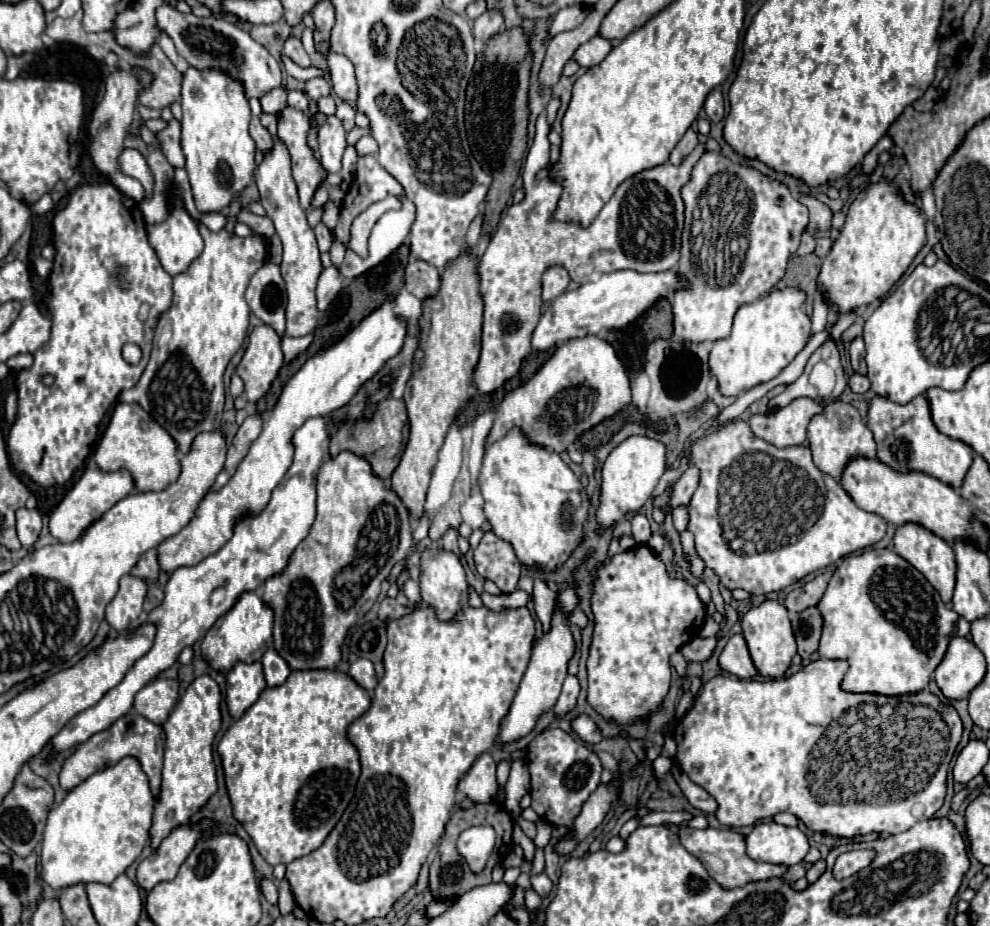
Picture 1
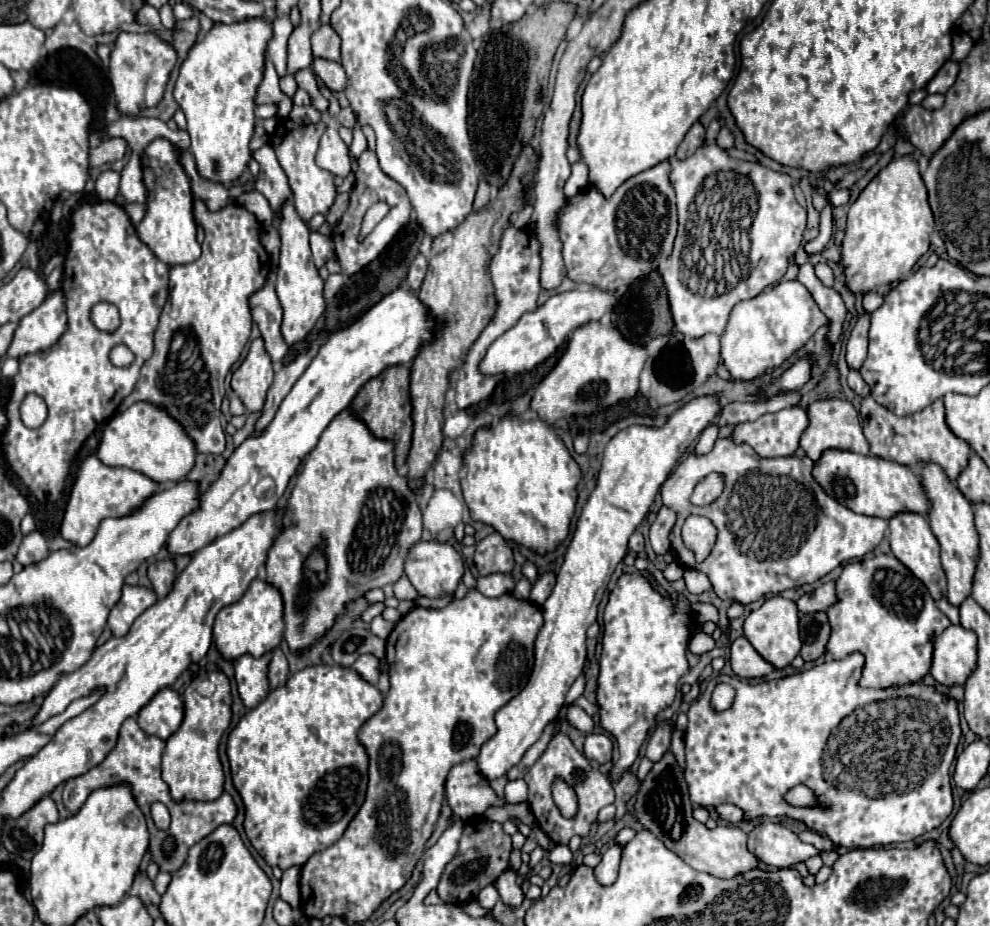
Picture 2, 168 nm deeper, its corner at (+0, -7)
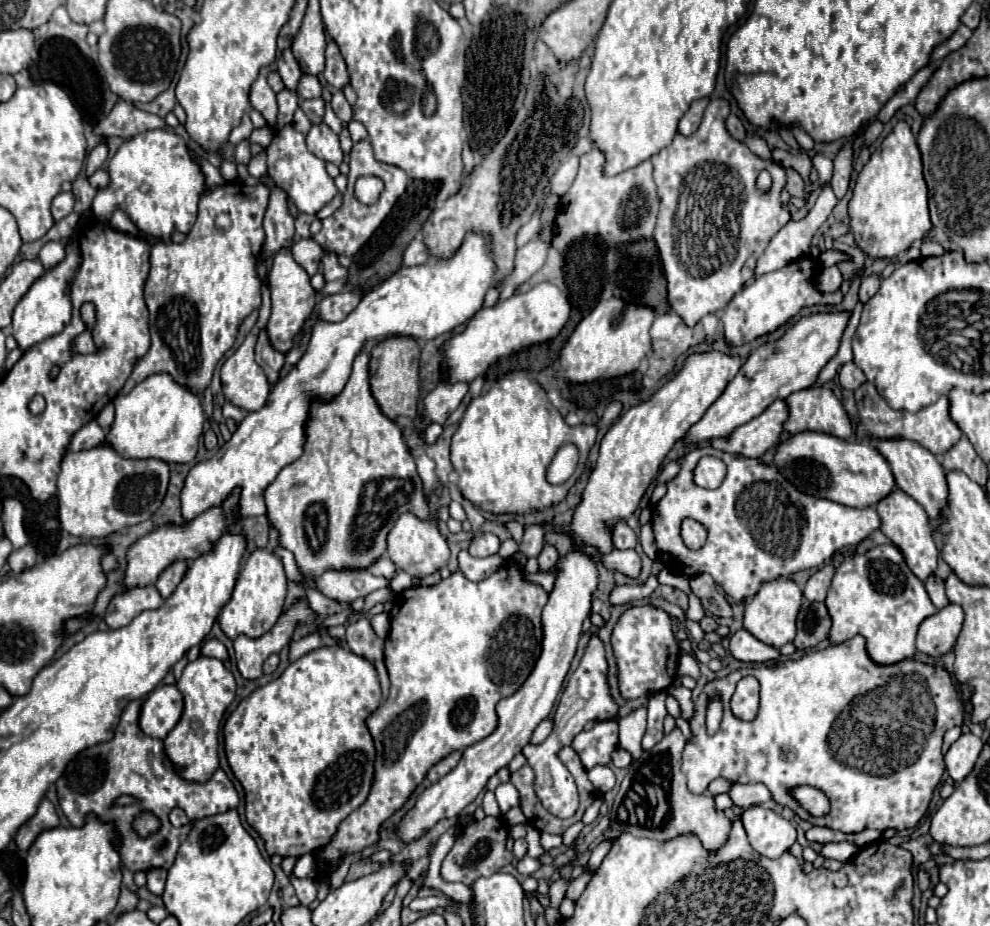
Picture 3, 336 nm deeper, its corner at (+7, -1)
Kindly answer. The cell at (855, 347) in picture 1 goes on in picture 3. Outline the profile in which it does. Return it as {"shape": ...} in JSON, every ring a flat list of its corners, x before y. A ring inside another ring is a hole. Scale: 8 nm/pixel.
{"shape":[[869,276,861,280,861,290,859,290,859,302,865,304,877,290,879,290,879,276]]}

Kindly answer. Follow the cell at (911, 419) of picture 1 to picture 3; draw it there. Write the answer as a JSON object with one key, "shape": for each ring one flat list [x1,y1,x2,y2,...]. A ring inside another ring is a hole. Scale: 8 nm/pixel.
{"shape":[[865,382,855,390,855,400,857,400,857,410,859,410,859,422,857,422,857,440,915,440,935,456,945,454,959,442,961,430,957,424,949,418,949,400,947,396,939,398,935,404,921,408,919,412,895,412,887,406,887,402,879,396,875,386,871,382]]}

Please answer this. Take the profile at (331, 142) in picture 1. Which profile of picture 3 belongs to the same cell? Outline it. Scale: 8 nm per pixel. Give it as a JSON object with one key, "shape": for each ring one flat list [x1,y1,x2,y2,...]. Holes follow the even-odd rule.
{"shape":[[325,122,315,124,309,130,307,146,309,146,311,154,315,154,317,158,321,158,325,162,333,162,335,166,339,166,343,162,343,152,339,148,339,138]]}

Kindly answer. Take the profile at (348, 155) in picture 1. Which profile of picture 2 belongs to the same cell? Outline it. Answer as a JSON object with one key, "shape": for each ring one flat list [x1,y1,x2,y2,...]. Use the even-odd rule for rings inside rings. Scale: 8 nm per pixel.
{"shape":[[356,126,356,128,354,128,354,140,352,140,352,144,350,144,350,156,356,156,356,158,358,158,364,150,366,150,366,136,362,134,360,126]]}

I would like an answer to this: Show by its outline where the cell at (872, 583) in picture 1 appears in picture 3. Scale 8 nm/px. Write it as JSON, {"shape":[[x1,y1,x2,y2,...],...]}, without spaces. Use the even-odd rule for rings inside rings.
{"shape":[[893,544,875,546,865,554,845,560,833,576,825,606,833,620,829,632,831,644,841,644,861,634,867,642,869,658,879,666,913,658,917,652,915,636,919,624,937,612,927,596,925,584,909,570,903,554]]}

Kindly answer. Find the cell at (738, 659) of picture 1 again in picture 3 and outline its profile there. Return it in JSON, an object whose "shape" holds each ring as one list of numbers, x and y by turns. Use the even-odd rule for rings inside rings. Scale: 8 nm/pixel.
{"shape":[[743,628,731,636,729,652,733,654,733,658,737,658,741,662,767,662,767,660,775,660,779,656,777,648,759,642,755,636,751,636]]}

